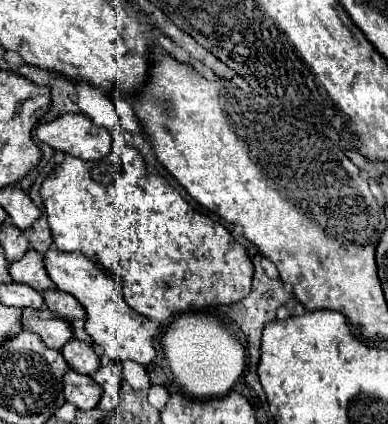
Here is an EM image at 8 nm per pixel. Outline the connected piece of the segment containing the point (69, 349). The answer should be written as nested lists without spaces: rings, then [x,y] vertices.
[[[72,338],[62,348],[62,356],[68,362],[68,366],[80,374],[90,376],[100,366],[100,356],[94,352],[94,348],[82,340]]]

